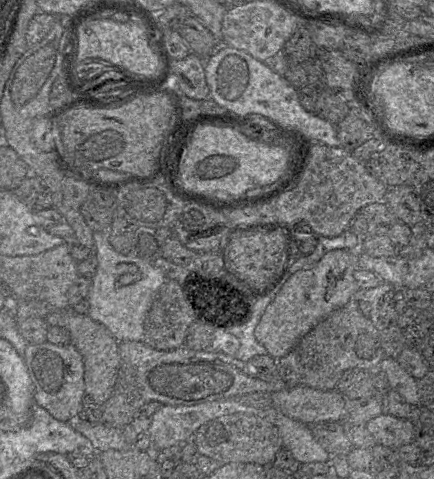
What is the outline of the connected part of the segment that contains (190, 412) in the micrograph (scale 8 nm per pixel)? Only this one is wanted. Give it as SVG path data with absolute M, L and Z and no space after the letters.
M236 398L204 402L192 406L164 404L151 416L151 426L149 428L151 451L159 452L174 445L183 445L192 440L201 426L218 417L235 413L257 413L260 410L263 409L255 409L245 405Z

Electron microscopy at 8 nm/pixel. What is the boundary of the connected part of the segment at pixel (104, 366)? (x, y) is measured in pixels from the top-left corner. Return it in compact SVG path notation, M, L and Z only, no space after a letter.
M71 309L64 310L65 329L73 344L83 357L86 394L99 405L104 405L111 397L121 365L119 341L103 324L89 315L81 315Z

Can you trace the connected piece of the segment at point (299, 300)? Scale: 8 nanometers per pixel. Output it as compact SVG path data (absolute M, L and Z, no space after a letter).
M334 249L332 251L327 252L316 264L311 267L306 267L301 269L295 273L293 273L288 280L284 283L281 290L277 293L274 300L268 305L266 308L260 322L256 326L255 329L255 337L267 350L267 354L273 357L276 360L279 360L286 356L288 353L292 351L292 349L298 344L298 342L309 333L317 324L319 324L322 320L328 317L335 310L342 308L345 306L355 295L355 293L359 290L357 282L354 278L354 271L358 268L358 253L357 251L350 251L346 249Z

